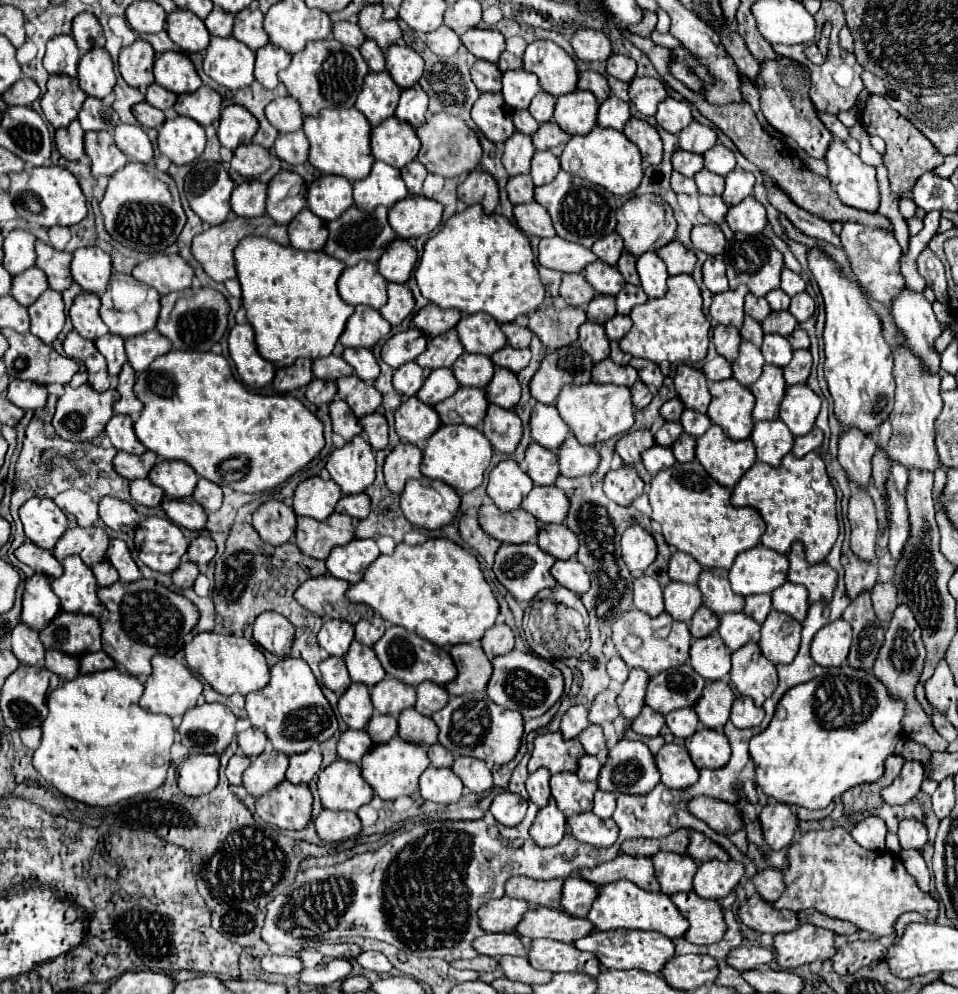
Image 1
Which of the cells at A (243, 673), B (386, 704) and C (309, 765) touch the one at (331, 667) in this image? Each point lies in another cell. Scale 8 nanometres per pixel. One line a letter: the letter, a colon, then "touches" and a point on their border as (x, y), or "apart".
A: apart
B: apart
C: apart

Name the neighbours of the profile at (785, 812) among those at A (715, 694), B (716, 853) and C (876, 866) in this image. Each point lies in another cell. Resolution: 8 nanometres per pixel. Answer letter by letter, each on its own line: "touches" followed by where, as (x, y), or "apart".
A: apart
B: apart
C: touches (792, 841)

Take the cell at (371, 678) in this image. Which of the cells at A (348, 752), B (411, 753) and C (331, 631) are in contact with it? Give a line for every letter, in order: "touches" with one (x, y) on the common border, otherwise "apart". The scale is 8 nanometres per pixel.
A: apart
B: apart
C: touches (349, 647)

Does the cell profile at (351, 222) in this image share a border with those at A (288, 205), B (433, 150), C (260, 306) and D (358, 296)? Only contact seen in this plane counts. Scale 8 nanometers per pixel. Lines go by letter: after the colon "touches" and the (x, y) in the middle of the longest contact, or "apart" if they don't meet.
A: apart
B: apart
C: touches (335, 257)
D: touches (362, 260)

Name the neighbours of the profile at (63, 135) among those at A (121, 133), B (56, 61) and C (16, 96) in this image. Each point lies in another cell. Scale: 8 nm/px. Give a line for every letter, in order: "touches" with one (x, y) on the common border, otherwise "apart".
A: apart
B: apart
C: apart

